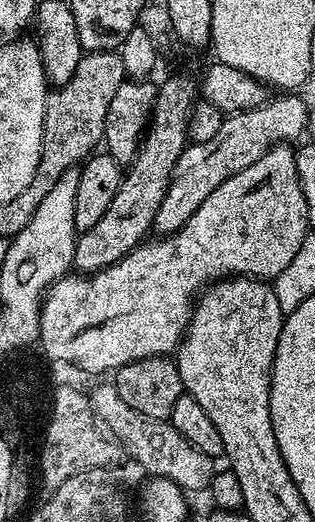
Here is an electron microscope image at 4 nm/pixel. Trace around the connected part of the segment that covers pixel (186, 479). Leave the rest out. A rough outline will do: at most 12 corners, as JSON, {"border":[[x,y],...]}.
{"border":[[111,382],[89,392],[106,431],[147,471],[188,494],[216,461],[167,420],[134,412]]}

